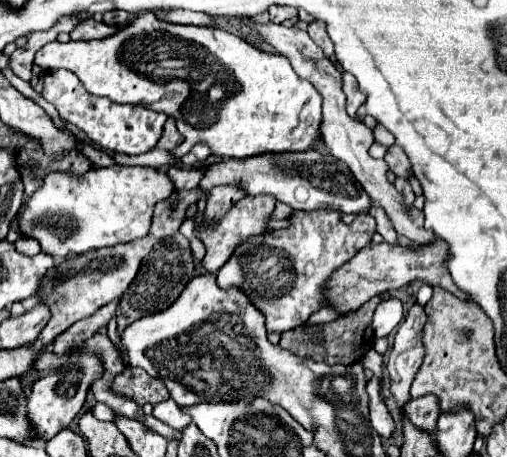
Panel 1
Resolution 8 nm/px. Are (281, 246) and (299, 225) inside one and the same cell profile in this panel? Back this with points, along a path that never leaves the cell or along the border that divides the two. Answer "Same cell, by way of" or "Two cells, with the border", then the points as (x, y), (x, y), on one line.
Same cell, by way of (293, 241)

